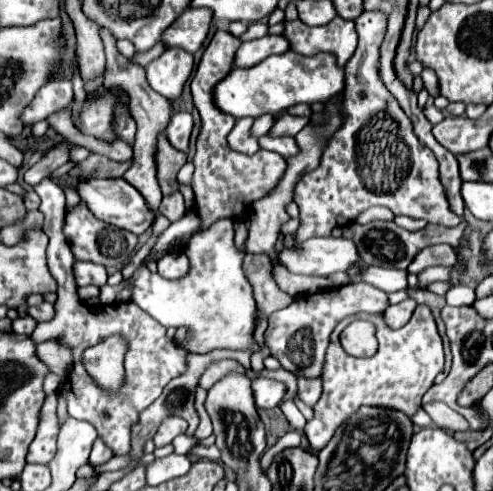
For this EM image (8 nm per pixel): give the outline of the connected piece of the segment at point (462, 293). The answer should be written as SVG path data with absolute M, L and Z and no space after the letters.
M457 284L457 286L451 286L445 294L445 300L447 304L451 306L465 306L465 304L473 304L475 302L475 290L473 288L467 288L463 284Z

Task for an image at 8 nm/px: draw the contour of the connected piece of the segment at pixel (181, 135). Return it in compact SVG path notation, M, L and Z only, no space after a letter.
M175 112L167 128L169 144L181 152L187 152L191 130L193 130L193 116L189 112Z

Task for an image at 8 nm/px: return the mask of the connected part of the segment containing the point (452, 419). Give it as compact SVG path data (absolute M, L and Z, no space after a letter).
M441 402L428 403L423 405L423 409L431 414L435 426L439 426L439 428L445 428L449 432L457 432L457 430L467 430L469 428L469 422L461 414L447 405L442 405Z

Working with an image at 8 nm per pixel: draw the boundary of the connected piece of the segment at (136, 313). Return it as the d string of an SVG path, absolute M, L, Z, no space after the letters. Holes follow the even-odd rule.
M45 178L41 184L35 186L35 192L41 198L39 210L45 216L43 232L49 236L47 246L47 266L51 276L57 280L57 302L55 302L55 318L51 322L39 322L33 330L31 338L35 344L45 340L57 340L71 350L73 368L63 382L63 394L67 396L69 414L79 420L87 420L95 426L99 438L113 450L115 456L123 456L131 452L131 436L129 426L137 418L141 410L145 410L163 390L167 382L181 376L187 370L185 348L181 348L173 338L165 334L165 326L153 320L145 310L141 310L135 302L115 302L107 306L87 306L79 302L77 296L77 282L73 280L73 252L63 236L65 224L65 192L51 180ZM121 332L129 340L129 352L125 356L125 386L117 390L117 394L109 394L109 390L98 387L87 374L85 366L81 366L81 354L85 348L93 346L101 338Z

